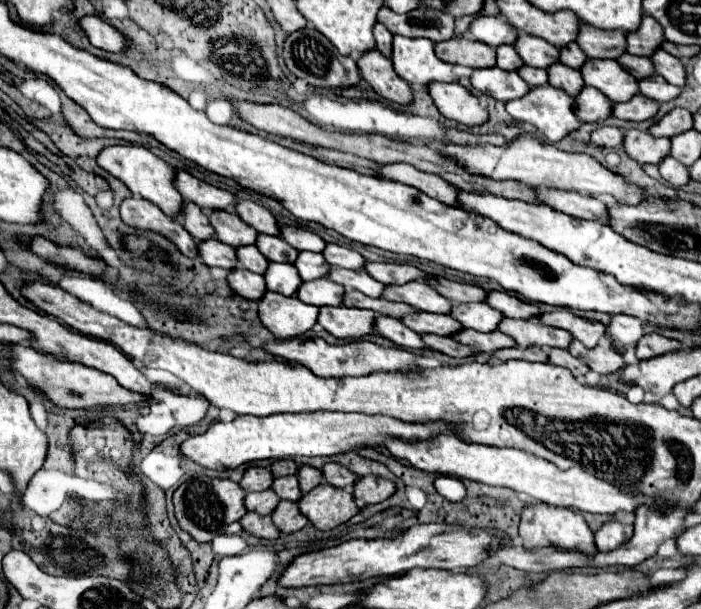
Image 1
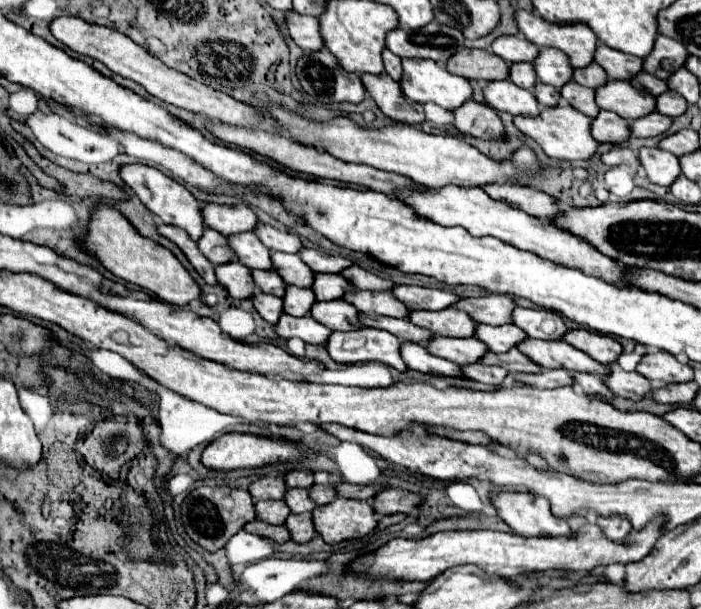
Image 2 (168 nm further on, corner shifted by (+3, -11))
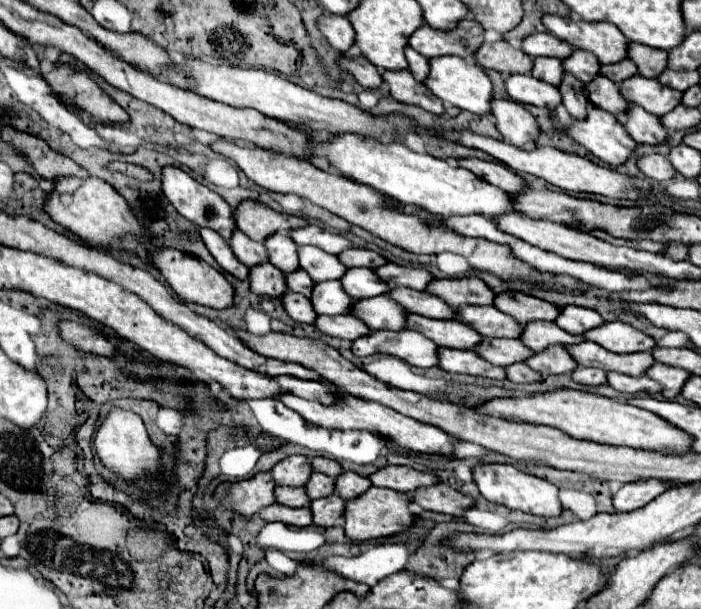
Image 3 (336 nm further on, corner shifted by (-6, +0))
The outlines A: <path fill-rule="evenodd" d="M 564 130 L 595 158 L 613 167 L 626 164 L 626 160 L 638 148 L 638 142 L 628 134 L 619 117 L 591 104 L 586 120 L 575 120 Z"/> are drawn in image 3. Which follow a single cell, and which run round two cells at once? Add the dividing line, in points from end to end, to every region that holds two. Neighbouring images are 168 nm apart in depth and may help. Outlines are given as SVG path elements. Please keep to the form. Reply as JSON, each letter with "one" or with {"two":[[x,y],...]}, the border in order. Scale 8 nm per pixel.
{"A":"one"}

